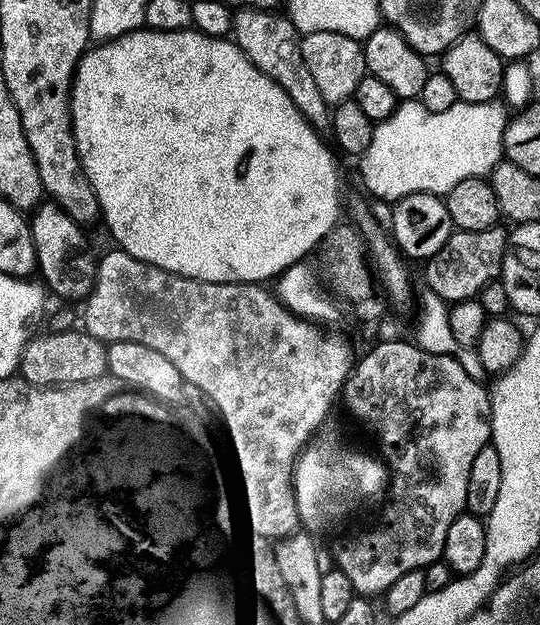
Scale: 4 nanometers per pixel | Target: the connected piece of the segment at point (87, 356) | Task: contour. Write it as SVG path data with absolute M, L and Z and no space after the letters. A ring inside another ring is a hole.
M83 330L48 331L29 340L21 359L21 376L33 386L63 386L105 374L108 366L107 344Z

